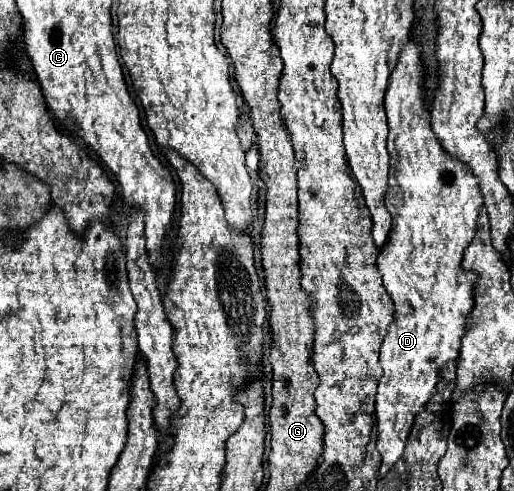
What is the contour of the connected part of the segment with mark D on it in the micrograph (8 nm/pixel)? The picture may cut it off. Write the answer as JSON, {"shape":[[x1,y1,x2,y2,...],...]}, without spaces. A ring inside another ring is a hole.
{"shape":[[413,27,413,33,407,41,407,45,401,49,399,53,399,59,397,59,397,67,393,69,393,73,389,75,389,85,387,85,387,91,385,91,385,113,387,113,387,121,389,121,389,137,387,137,387,149,389,149,389,187,387,187,387,193,385,193,385,207,387,211,391,213,393,221,391,221,391,231,389,231,389,237,387,237,387,243,381,247,379,251,379,257,377,257,377,269,383,277,383,285,385,285,385,291,389,293,391,301,395,303,395,321,389,325,387,329,387,335,385,335,385,341,381,345,381,367,383,367,383,377,379,381,379,389,377,389,377,403,375,403,375,415,377,415,377,425,379,425,379,441,377,441,377,449,383,457,383,463,381,463,381,469,379,473,385,475,393,465,395,461,403,455,403,449,405,449,405,443,407,443,407,435,411,431,411,425,413,425,413,417,417,413,423,411,425,403,429,401,429,397,435,393,435,385,439,381,439,369,447,363,447,361,453,361,459,357,459,349,461,349,461,337,465,335,465,327,467,327,467,315,471,313,473,309,473,285,475,285,475,273,471,271,465,271,461,267,461,259,463,259,463,251,467,249,467,245,471,243,471,239,475,237,475,231,477,231,477,217,479,217,479,209,483,205,483,197,479,193,479,181,475,179,475,175,471,173,471,169,467,169,467,165,463,165,461,161,455,161,445,149,443,145,439,143,439,139,435,137,433,129,431,129,431,115,429,115,429,109,425,107,425,67,423,67,423,59,421,59,421,49,415,41,415,31,417,27]]}

